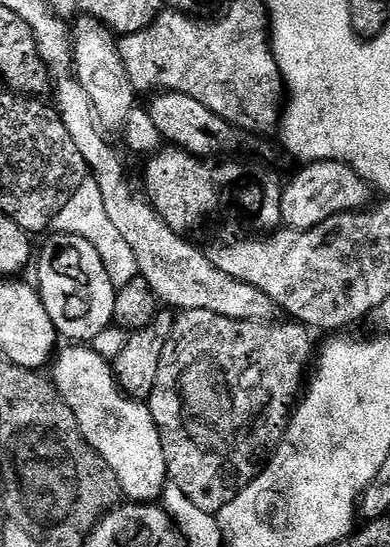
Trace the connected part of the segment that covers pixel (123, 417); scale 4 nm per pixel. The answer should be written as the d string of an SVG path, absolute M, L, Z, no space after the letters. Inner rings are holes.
M66 345L63 346L57 357L53 360L54 375L52 382L58 388L60 397L72 409L76 421L82 430L82 436L108 461L112 473L122 486L123 496L135 503L154 503L163 498L168 486L168 474L166 471L166 458L164 457L164 445L158 432L156 421L152 417L149 406L145 402L131 399L118 385L118 376L114 374L112 363L94 351L90 345Z

